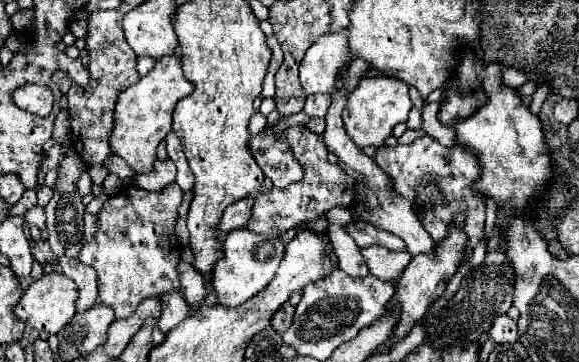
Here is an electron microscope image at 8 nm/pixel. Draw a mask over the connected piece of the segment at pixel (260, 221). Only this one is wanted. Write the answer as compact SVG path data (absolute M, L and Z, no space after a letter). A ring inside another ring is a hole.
M292 125L288 129L284 129L282 133L278 133L278 137L284 137L290 147L294 157L300 161L302 169L304 169L304 177L300 181L296 181L294 185L288 185L286 189L268 189L264 193L260 193L254 201L252 207L252 217L246 225L246 229L254 231L254 233L262 233L262 235L272 235L272 237L280 237L282 233L296 229L298 225L310 223L322 215L326 215L330 209L334 207L346 207L352 209L354 199L352 193L356 193L356 179L352 179L348 173L344 173L344 169L340 169L340 165L332 165L328 161L328 149L322 141L322 135L312 133L306 125Z

